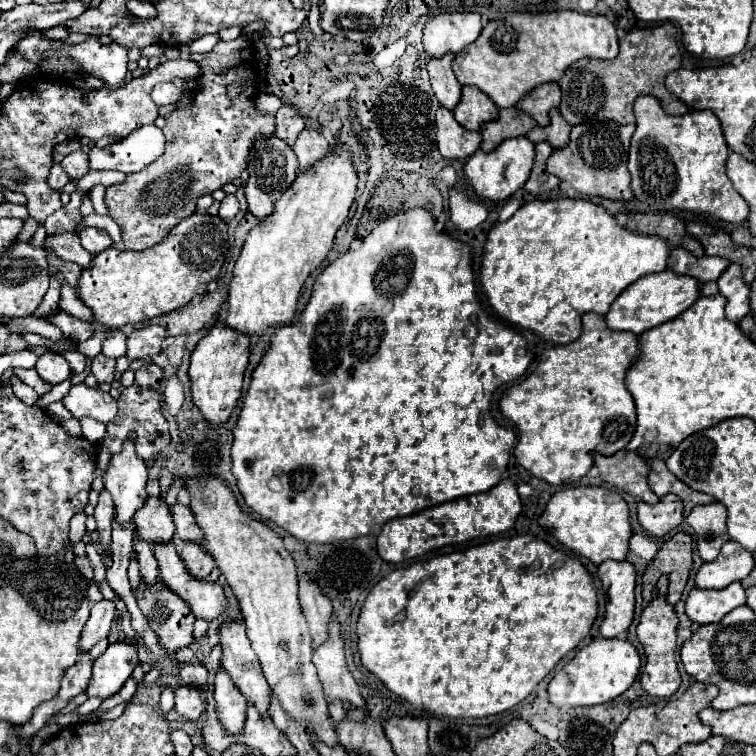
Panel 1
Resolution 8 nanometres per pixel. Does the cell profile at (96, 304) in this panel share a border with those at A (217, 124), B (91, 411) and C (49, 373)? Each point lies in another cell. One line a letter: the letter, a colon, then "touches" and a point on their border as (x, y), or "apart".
A: touches (161, 239)
B: apart
C: apart

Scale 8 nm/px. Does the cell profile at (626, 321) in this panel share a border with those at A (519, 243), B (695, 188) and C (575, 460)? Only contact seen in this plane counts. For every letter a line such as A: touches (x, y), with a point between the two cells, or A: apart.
A: touches (632, 283)
B: apart
C: touches (618, 330)

